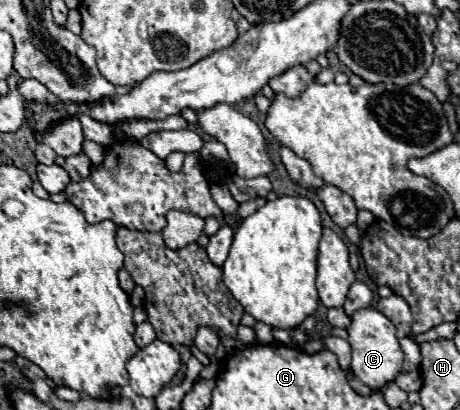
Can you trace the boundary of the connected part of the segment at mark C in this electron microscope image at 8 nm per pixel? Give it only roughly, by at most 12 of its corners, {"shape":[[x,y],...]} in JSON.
{"shape":[[376,308],[348,326],[352,372],[380,390],[404,354],[394,324]]}

